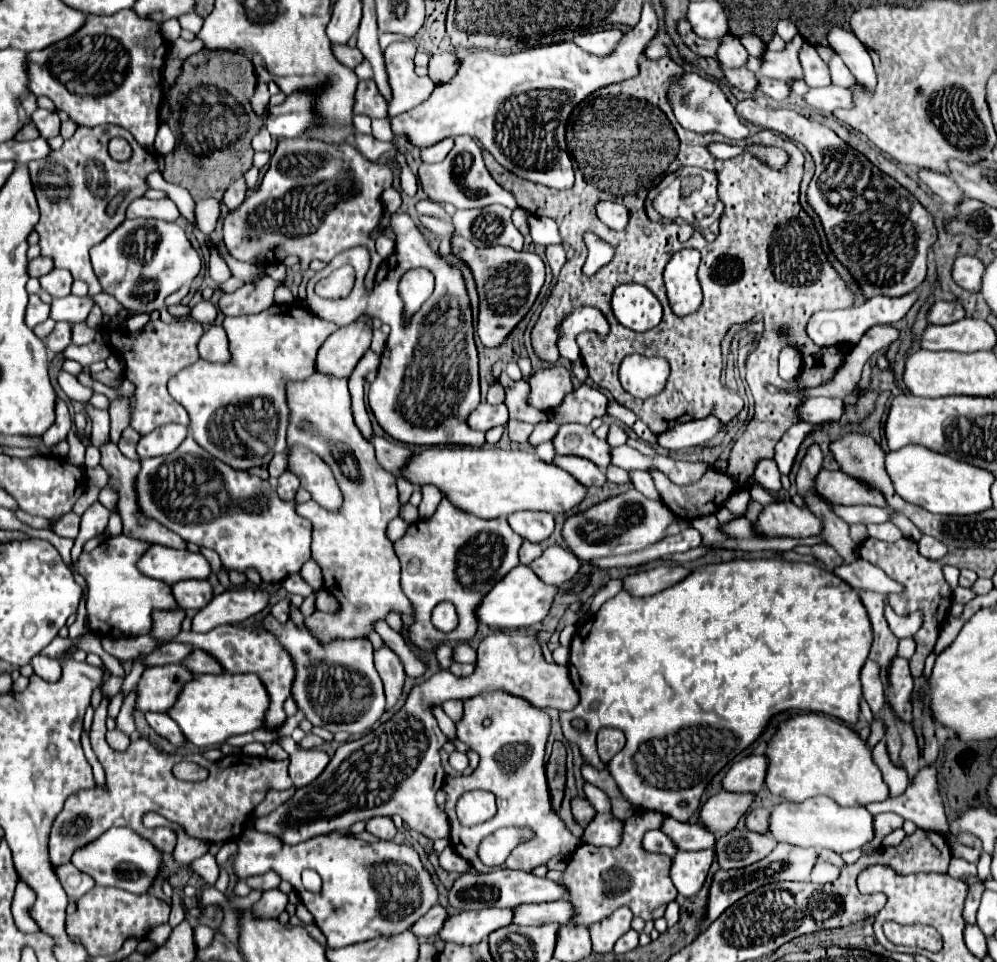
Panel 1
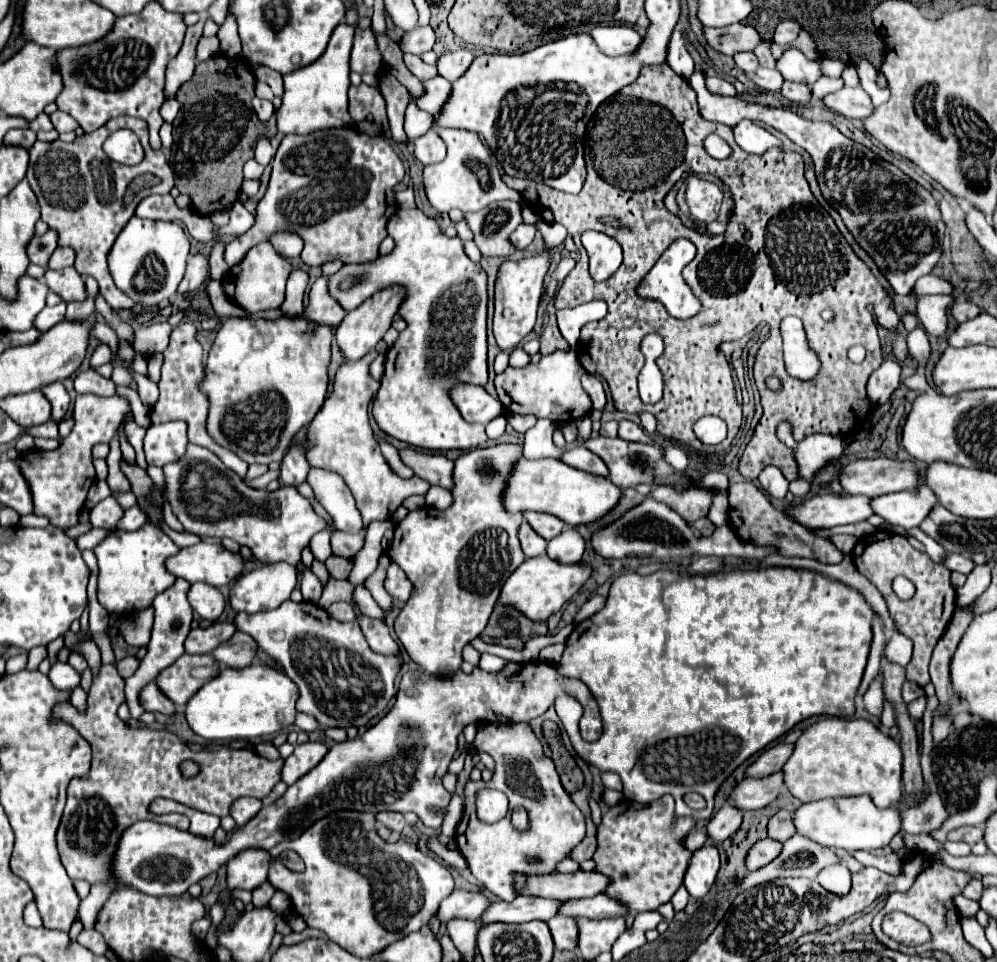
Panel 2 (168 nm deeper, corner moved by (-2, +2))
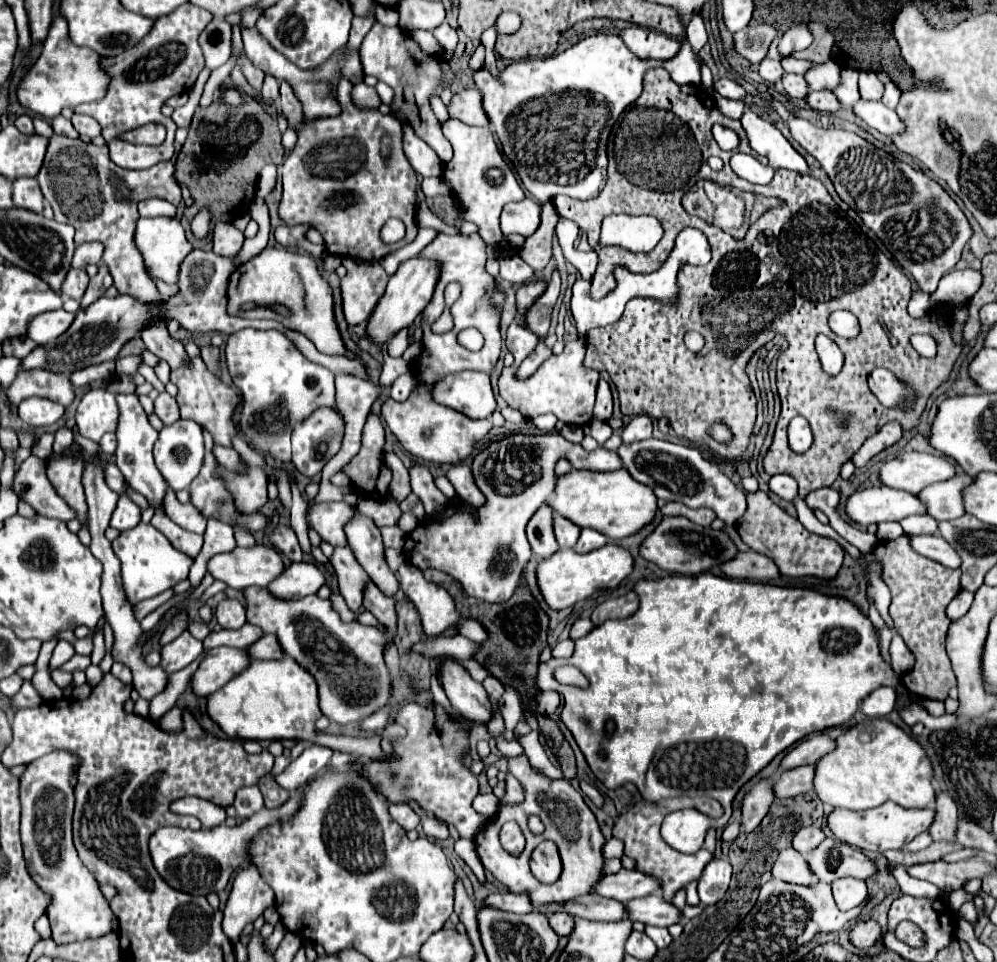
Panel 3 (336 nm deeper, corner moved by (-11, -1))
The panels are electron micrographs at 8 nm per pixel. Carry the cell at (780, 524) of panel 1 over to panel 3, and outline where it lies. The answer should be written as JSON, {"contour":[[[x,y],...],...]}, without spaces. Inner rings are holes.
{"contour":[[[889,487],[859,489],[845,501],[845,515],[857,525],[901,521],[907,515],[923,515],[925,509],[915,495]]]}

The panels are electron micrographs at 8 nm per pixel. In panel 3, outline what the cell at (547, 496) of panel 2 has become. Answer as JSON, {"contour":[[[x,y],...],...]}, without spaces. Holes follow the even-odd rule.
{"contour":[[[573,469],[557,477],[555,491],[545,503],[549,503],[549,507],[565,519],[577,523],[577,527],[595,529],[609,539],[623,539],[637,533],[643,525],[647,525],[653,519],[657,511],[657,497],[653,495],[653,491],[637,483],[625,469],[613,473]]]}

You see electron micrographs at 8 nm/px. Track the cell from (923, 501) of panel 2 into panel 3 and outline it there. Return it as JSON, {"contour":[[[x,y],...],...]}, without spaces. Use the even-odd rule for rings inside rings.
{"contour":[[[963,473],[925,487],[925,491],[921,491],[917,497],[925,505],[927,515],[935,521],[957,519],[965,513],[965,509],[961,509],[961,487],[965,487],[965,483],[971,483],[971,479],[973,477]]]}

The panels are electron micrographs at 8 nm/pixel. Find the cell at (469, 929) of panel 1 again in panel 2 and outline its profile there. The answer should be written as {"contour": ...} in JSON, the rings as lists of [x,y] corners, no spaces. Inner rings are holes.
{"contour":[[[518,896],[514,902],[494,902],[484,916],[480,918],[480,924],[490,922],[510,922],[510,924],[522,924],[530,920],[550,920],[558,914],[562,900],[548,900],[540,896]]]}

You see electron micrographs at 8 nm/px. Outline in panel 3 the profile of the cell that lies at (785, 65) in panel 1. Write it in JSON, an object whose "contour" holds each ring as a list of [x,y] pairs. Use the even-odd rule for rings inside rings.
{"contour":[[[827,61],[827,63],[821,63],[821,65],[813,65],[805,73],[805,81],[807,81],[811,91],[833,89],[839,83],[839,71],[841,71],[841,67],[837,63],[833,63],[833,61]]]}

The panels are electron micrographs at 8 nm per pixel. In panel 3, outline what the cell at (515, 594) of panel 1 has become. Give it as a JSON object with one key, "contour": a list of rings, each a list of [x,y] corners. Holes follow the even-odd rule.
{"contour":[[[605,545],[585,555],[577,555],[573,549],[559,549],[555,555],[543,559],[537,565],[537,585],[549,609],[561,611],[575,605],[577,601],[587,599],[595,591],[617,587],[631,573],[631,569],[633,569],[633,557],[617,545]]]}

